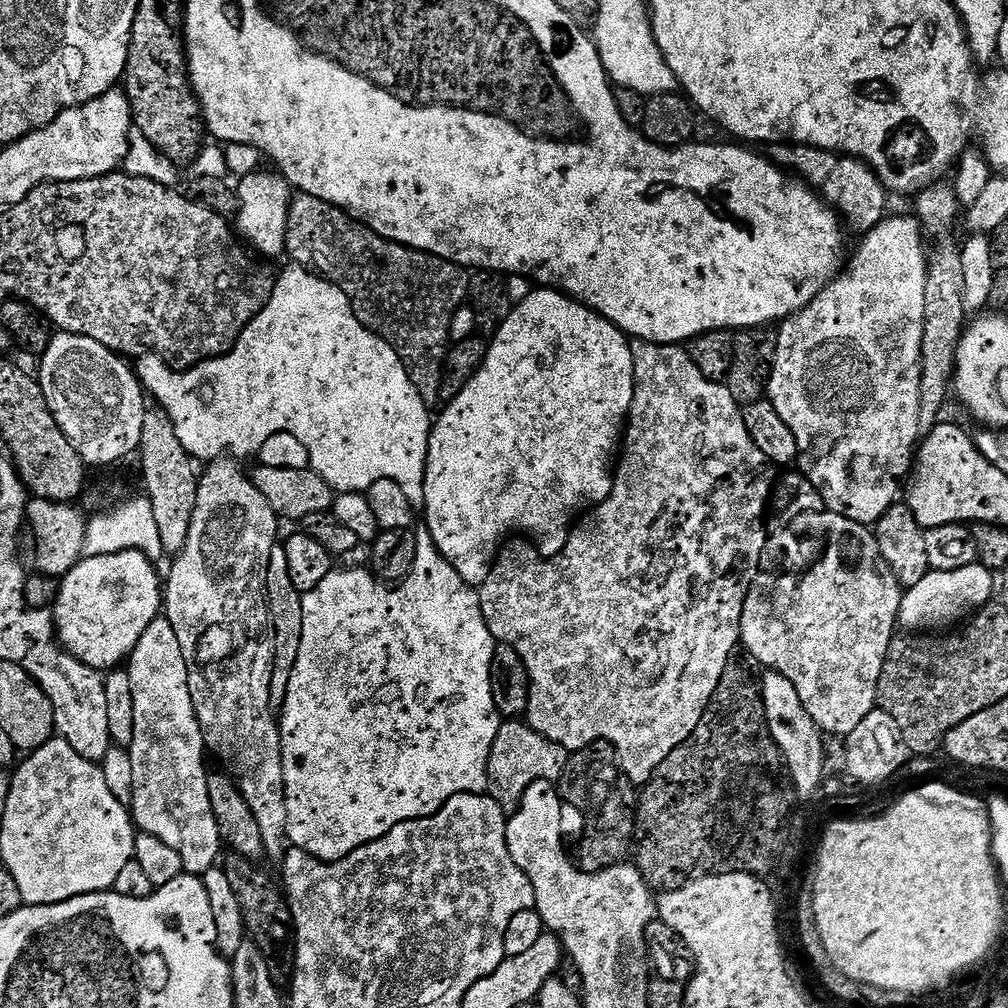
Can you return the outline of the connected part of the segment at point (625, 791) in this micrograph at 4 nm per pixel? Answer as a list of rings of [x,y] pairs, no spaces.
[[[604,740],[583,748],[581,752],[573,752],[568,757],[568,765],[558,781],[560,799],[569,809],[577,808],[584,819],[584,837],[574,852],[574,863],[581,872],[605,872],[620,863],[616,861],[616,840],[634,840],[636,835],[636,805],[638,803],[638,788],[628,781],[624,771],[620,769],[620,761],[616,758],[614,746]]]

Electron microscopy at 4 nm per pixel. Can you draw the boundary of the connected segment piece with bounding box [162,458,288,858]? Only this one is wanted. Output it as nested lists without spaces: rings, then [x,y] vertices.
[[[221,458],[211,461],[208,468],[199,477],[196,486],[196,509],[194,518],[190,518],[190,532],[186,538],[186,544],[181,552],[175,553],[172,569],[166,572],[166,583],[162,588],[162,612],[174,626],[174,634],[178,634],[178,646],[182,646],[182,658],[186,662],[188,671],[188,685],[190,686],[190,698],[194,702],[196,717],[200,723],[200,729],[204,735],[204,746],[209,753],[212,752],[225,764],[227,775],[235,780],[242,798],[246,798],[246,806],[250,806],[250,814],[254,816],[254,822],[258,822],[258,830],[262,832],[262,842],[265,853],[270,857],[283,857],[286,851],[286,833],[288,830],[288,814],[284,801],[284,771],[282,770],[282,746],[280,745],[280,726],[277,713],[274,711],[270,698],[270,682],[272,674],[273,650],[270,635],[267,604],[267,563],[270,562],[270,552],[278,544],[276,535],[280,532],[281,521],[276,511],[266,502],[266,498],[257,490],[255,483],[236,464],[232,458]]]

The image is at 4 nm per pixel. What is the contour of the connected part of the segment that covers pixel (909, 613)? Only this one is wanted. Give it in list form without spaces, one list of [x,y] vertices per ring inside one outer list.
[[[979,562],[970,566],[962,566],[962,570],[942,570],[941,572],[928,571],[926,578],[918,582],[918,586],[907,589],[900,597],[900,615],[898,624],[905,633],[924,634],[929,630],[948,630],[980,611],[985,604],[991,604],[994,593],[998,588],[998,580],[990,569]]]

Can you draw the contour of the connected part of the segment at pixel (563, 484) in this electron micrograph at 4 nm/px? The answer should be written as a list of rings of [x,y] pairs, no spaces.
[[[540,286],[535,290],[537,292],[530,293],[517,308],[515,305],[505,315],[503,322],[491,337],[484,363],[469,378],[467,386],[443,405],[444,413],[440,417],[435,417],[432,432],[428,435],[423,523],[430,530],[430,538],[436,549],[470,586],[479,586],[486,582],[493,564],[496,563],[497,552],[513,534],[527,538],[541,556],[551,558],[566,546],[568,535],[572,533],[581,515],[580,507],[585,504],[585,509],[591,510],[597,504],[608,500],[609,494],[612,493],[614,457],[617,455],[628,411],[634,398],[634,358],[629,337],[604,316],[599,316],[593,308],[580,304],[571,296],[565,296],[563,292],[557,292],[547,286]]]

